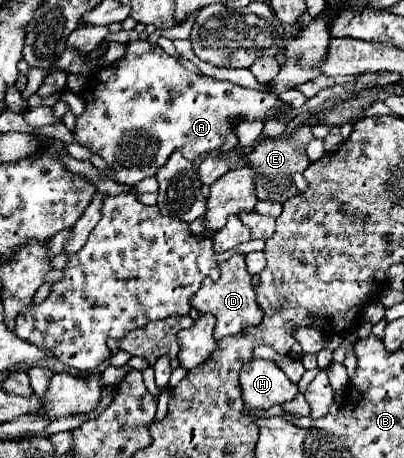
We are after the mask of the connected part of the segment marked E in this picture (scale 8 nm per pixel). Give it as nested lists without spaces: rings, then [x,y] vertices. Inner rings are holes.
[[[302,125],[290,135],[282,137],[264,137],[260,139],[248,153],[248,163],[254,169],[254,187],[256,187],[256,197],[260,201],[278,201],[284,203],[290,197],[298,193],[292,175],[296,171],[304,171],[310,161],[306,157],[306,145],[312,141],[312,131],[310,125]]]

